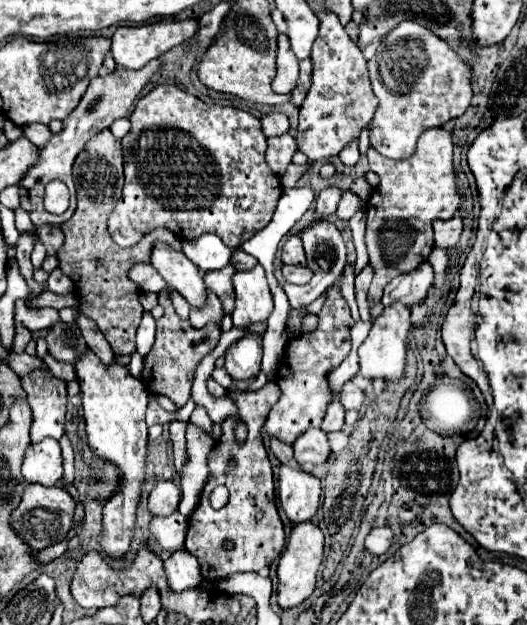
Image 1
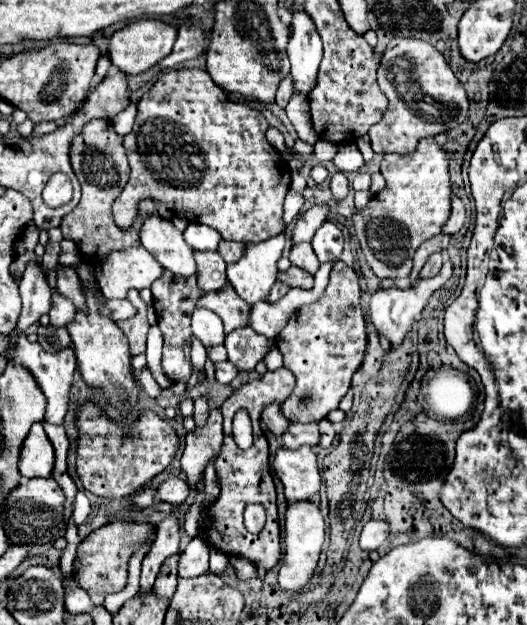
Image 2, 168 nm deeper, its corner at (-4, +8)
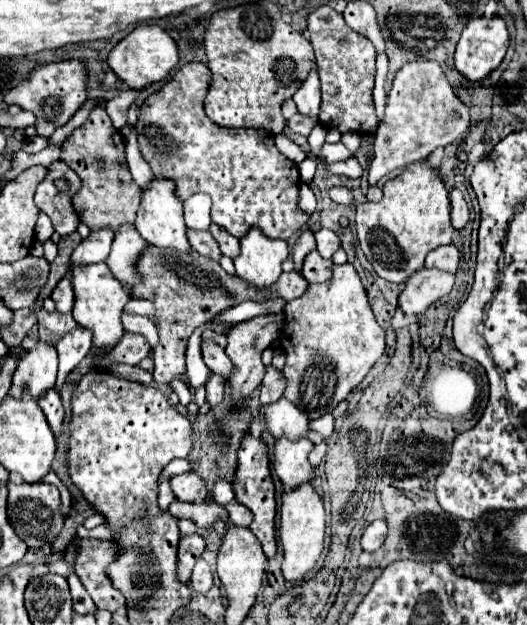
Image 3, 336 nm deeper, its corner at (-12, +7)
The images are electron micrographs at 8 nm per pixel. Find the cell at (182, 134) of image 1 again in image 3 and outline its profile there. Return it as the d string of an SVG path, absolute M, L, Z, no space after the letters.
M186 63L178 73L164 83L160 91L150 95L142 107L136 123L138 145L144 159L154 173L170 177L176 183L176 193L184 201L194 193L208 193L212 197L212 221L224 227L234 237L244 237L250 227L260 227L264 235L274 239L288 239L310 219L298 207L298 167L286 159L274 145L274 135L264 129L224 129L204 115L204 95L210 85L210 69L204 63Z

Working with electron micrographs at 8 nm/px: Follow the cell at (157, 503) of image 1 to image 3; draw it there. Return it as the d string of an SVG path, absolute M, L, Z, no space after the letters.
M194 471L174 475L170 479L170 485L172 485L178 501L202 503L208 497L208 489L204 485L204 479L198 473L194 473Z

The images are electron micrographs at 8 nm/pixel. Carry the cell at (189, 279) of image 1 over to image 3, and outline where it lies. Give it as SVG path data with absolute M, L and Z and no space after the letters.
M154 175L152 181L142 189L142 201L134 225L136 231L156 247L174 247L180 251L190 249L190 243L186 239L186 225L182 217L182 201L176 197L176 185L168 177Z

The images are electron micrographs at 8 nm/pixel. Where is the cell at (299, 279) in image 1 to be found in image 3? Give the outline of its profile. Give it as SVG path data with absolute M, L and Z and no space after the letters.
M148 245L148 249L140 253L140 261L136 261L136 265L136 269L140 269L142 283L134 285L130 293L134 299L150 299L156 307L154 323L158 329L158 345L152 349L152 353L156 363L154 381L158 385L168 385L172 379L186 375L186 341L196 327L248 299L266 301L280 297L284 301L292 301L300 297L308 285L308 281L300 273L292 271L282 273L276 285L270 285L268 289L248 289L248 285L244 285L240 277L228 275L218 261L210 261L194 249L190 249L188 253L176 253L176 249L156 249L156 245Z

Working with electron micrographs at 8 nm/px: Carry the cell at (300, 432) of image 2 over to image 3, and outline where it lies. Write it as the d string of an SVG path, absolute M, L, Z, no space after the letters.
M280 397L276 403L270 405L260 405L260 415L266 423L266 429L274 437L308 437L306 413L300 413L300 409L296 409L286 397Z

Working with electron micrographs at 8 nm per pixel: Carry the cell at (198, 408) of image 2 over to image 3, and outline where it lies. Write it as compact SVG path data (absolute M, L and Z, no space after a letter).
M210 373L208 381L206 381L206 399L208 399L210 405L216 405L216 403L222 401L224 385L226 385L224 377L216 377L214 373Z

